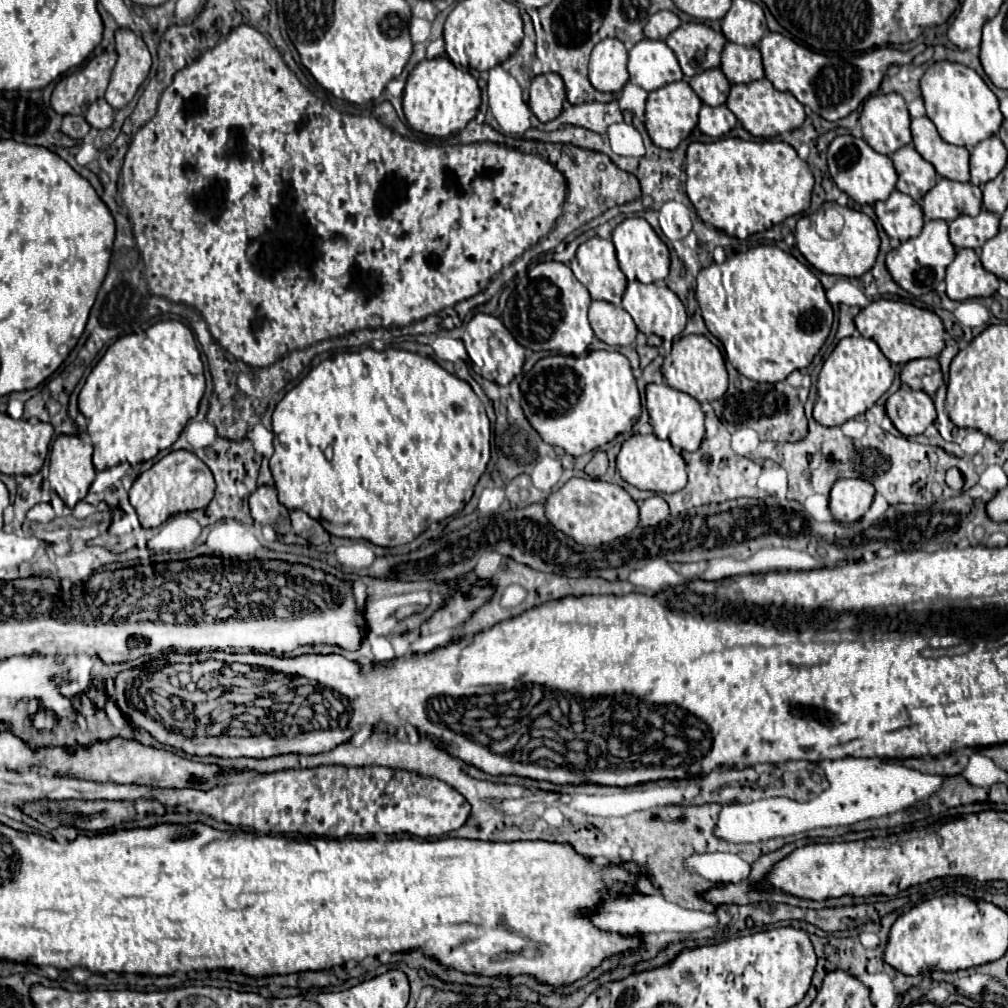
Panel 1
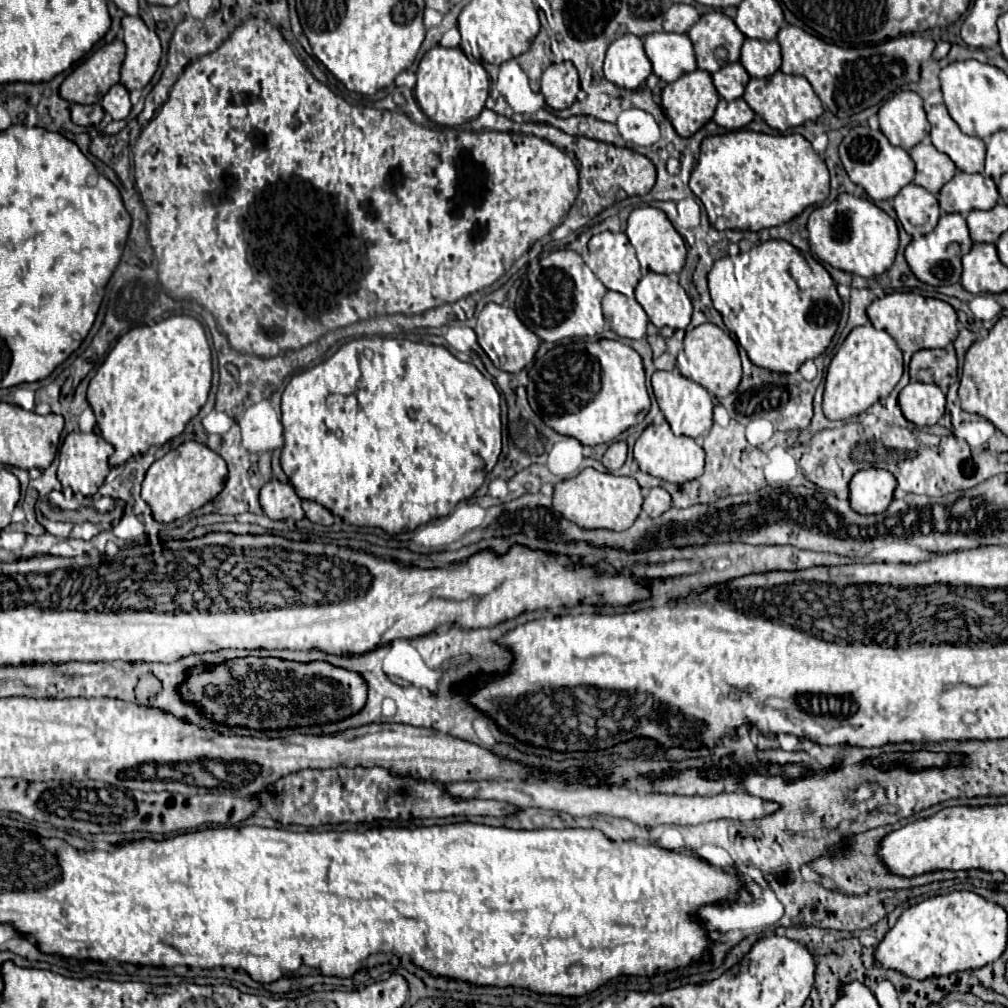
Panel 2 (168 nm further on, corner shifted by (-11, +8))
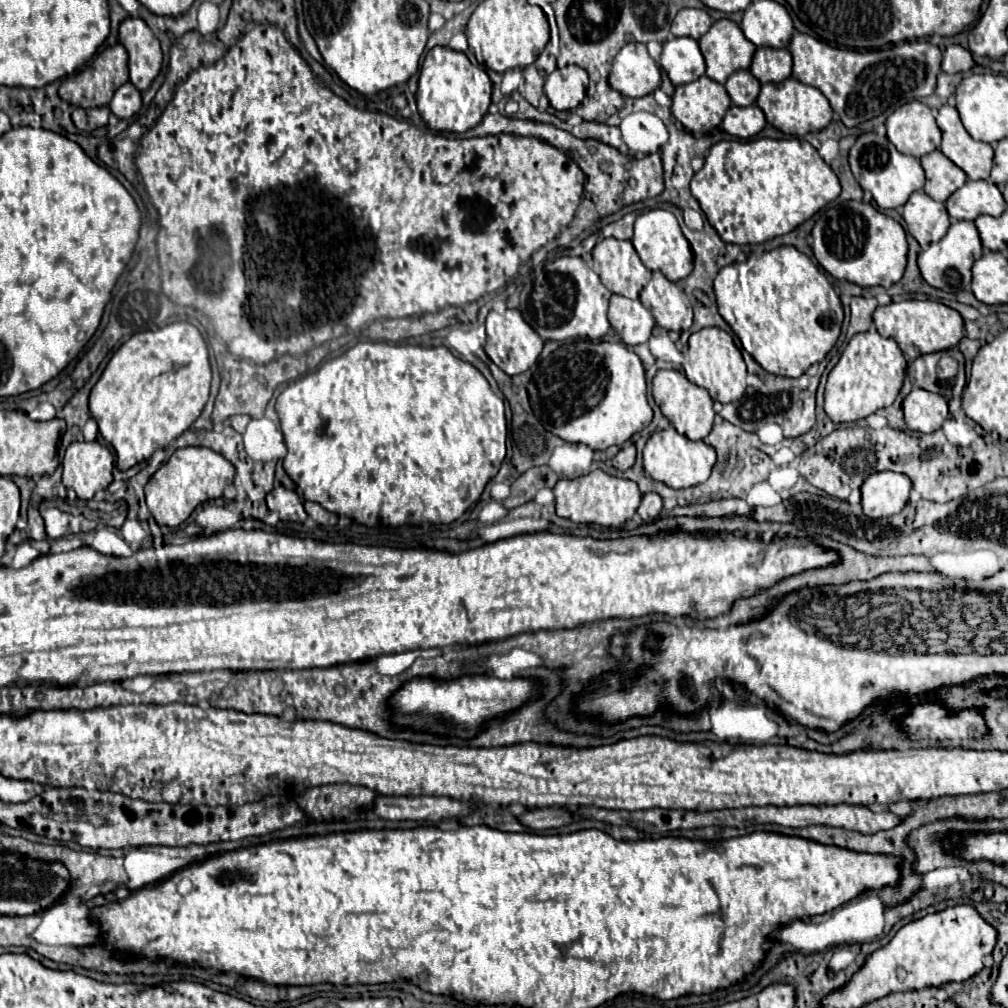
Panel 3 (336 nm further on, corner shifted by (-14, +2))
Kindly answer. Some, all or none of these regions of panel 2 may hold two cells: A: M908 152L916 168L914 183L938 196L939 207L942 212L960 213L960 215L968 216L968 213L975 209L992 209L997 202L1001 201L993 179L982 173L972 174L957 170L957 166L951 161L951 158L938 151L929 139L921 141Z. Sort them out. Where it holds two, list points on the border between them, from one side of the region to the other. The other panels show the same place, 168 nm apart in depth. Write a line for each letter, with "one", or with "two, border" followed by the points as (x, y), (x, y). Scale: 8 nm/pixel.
A: two, border (958, 170), (940, 189), (938, 195)

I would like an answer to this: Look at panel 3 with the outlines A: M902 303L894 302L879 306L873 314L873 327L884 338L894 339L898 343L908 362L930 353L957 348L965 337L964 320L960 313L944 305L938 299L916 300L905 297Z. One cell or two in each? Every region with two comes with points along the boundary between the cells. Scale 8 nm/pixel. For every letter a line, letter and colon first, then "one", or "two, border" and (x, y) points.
A: one

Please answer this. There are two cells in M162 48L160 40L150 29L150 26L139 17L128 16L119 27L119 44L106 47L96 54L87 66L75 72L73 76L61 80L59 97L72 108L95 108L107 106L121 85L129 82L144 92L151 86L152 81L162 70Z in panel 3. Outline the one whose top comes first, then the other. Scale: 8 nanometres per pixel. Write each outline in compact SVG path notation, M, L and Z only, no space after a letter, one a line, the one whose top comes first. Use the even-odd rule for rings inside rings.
M128 16L119 27L119 44L124 46L128 52L129 83L132 83L136 89L144 92L151 86L152 81L160 74L162 70L162 48L160 40L150 29L150 26L139 17Z
M115 44L114 47L106 47L96 54L87 66L75 72L73 76L61 80L59 85L59 97L72 108L95 108L107 106L121 85L129 82L128 52L122 44Z

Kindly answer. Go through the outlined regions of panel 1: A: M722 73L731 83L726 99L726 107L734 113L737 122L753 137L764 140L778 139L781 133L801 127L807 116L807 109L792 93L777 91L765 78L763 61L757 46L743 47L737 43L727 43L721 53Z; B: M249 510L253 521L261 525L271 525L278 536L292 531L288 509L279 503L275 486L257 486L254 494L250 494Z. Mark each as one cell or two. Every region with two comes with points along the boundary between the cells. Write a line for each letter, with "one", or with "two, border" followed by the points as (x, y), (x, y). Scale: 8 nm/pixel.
A: two, border (764, 78), (747, 82), (731, 84)
B: one

